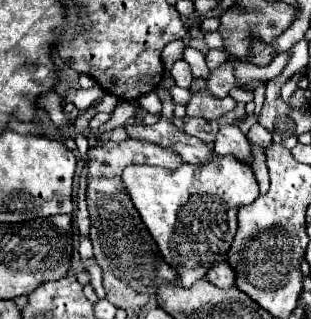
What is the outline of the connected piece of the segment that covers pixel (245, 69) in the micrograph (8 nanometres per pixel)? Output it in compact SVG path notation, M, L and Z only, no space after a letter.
M279 53L273 57L273 61L267 66L257 66L253 63L247 63L247 61L241 61L237 57L229 54L229 61L233 63L235 67L235 79L239 81L239 87L249 87L251 81L259 81L273 79L277 75L281 74L281 71L287 64L287 53Z

